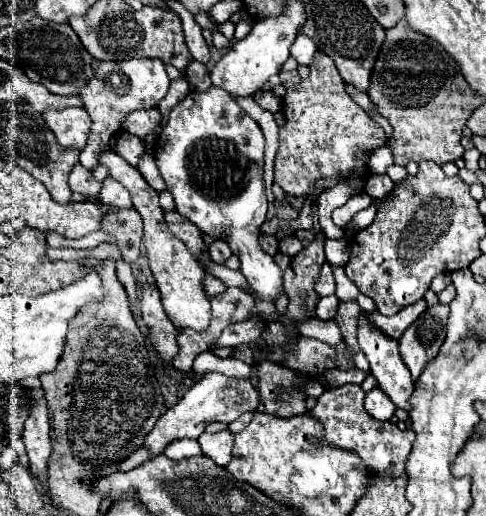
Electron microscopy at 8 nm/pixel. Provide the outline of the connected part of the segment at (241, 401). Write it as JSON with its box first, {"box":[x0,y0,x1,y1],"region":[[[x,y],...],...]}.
{"box":[142,373,258,457],"region":[[[206,373],[202,381],[198,381],[180,401],[178,405],[170,407],[154,425],[154,429],[144,437],[142,447],[148,449],[152,457],[164,453],[166,445],[176,441],[176,439],[184,439],[184,437],[198,437],[204,427],[208,423],[214,421],[224,421],[224,423],[232,423],[234,419],[238,419],[242,413],[248,411],[256,411],[258,409],[258,391],[252,387],[252,383],[248,379],[230,379],[218,373]]]}

